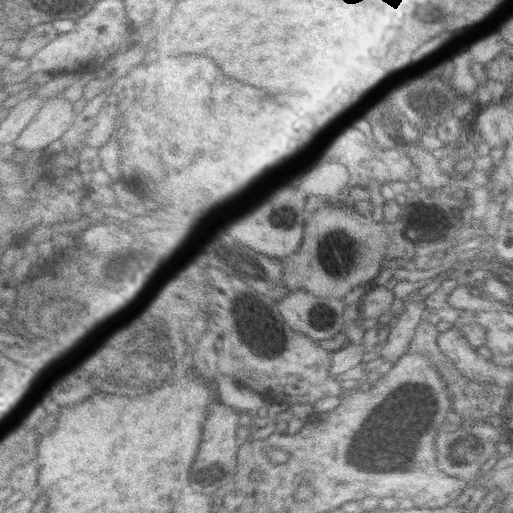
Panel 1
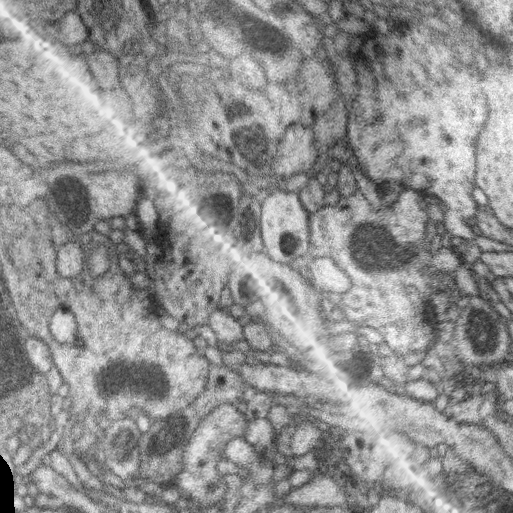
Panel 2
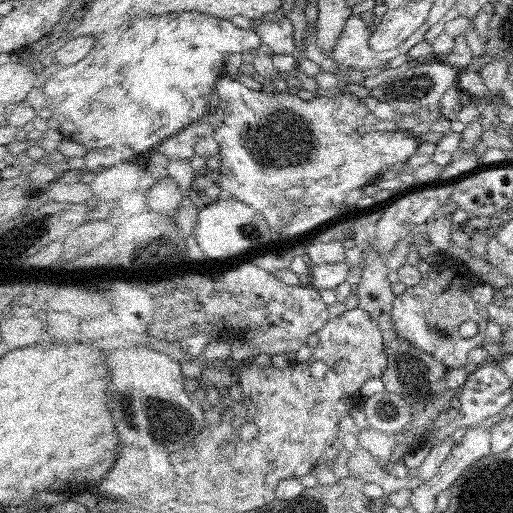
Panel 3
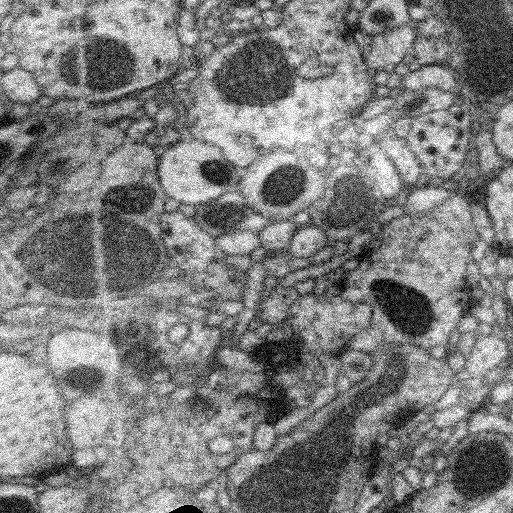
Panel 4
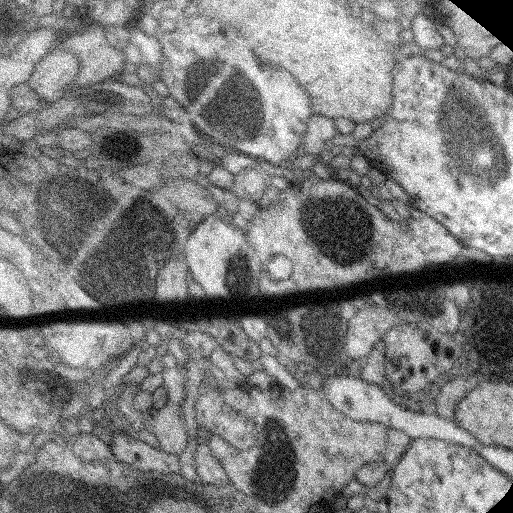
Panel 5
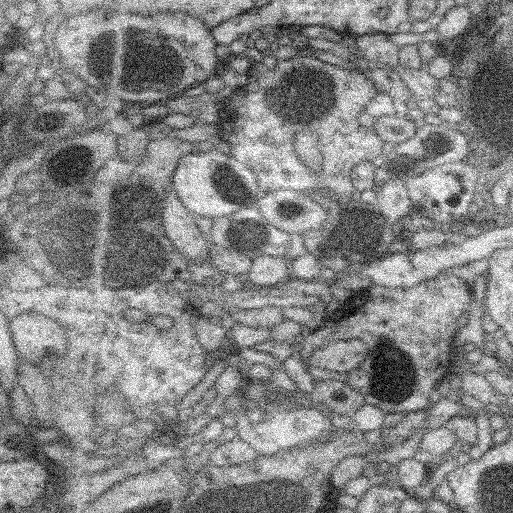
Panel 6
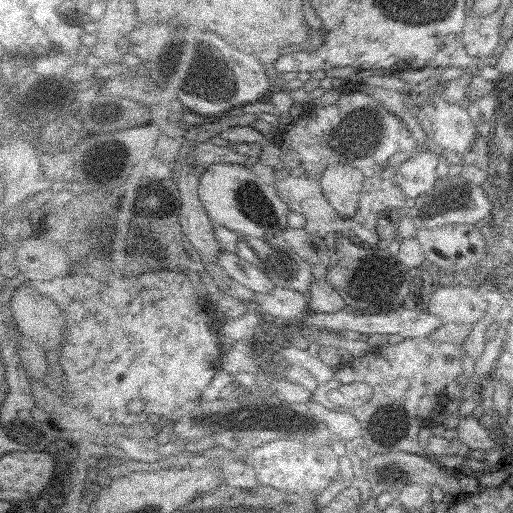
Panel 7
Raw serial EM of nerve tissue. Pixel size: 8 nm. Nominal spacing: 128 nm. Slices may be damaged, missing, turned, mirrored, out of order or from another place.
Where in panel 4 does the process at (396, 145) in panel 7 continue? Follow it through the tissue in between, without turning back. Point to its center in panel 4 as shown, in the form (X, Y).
(253, 86)

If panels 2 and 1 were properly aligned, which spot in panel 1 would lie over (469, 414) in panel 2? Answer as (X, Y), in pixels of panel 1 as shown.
(510, 120)

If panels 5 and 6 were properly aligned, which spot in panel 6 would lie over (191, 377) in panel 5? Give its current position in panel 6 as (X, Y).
(280, 344)

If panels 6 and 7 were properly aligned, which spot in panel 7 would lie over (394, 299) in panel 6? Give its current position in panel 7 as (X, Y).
(406, 349)

